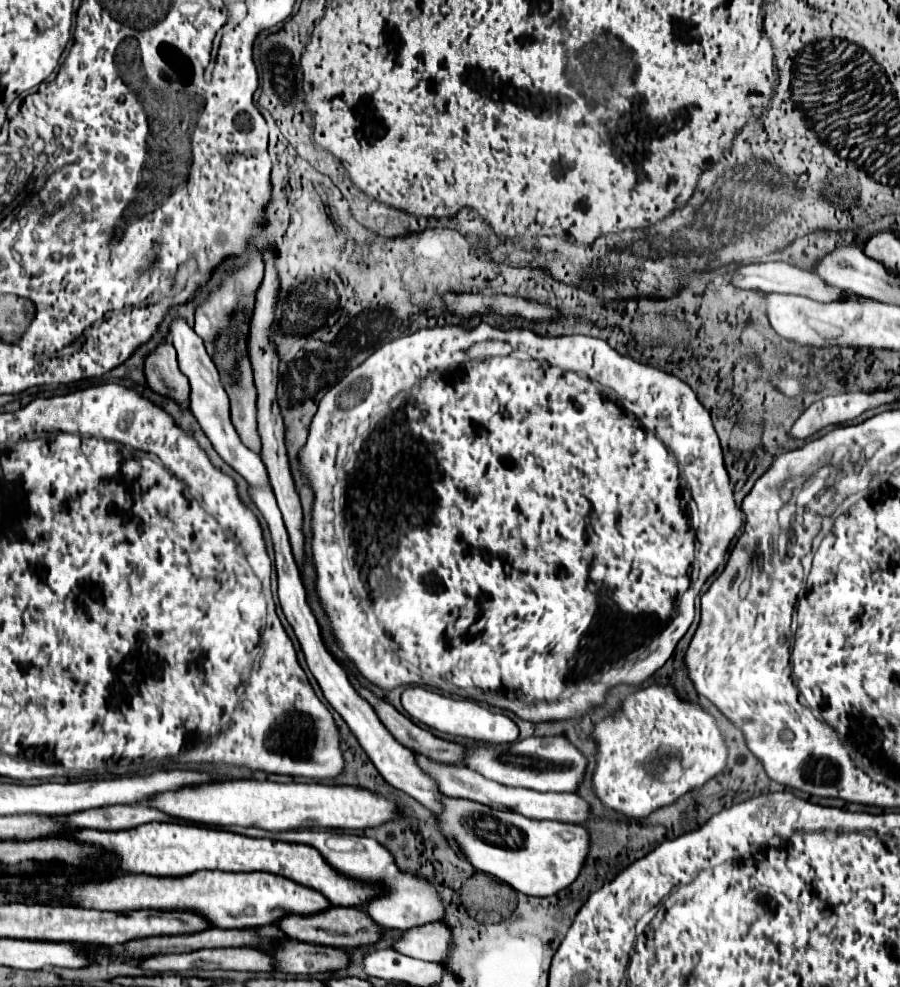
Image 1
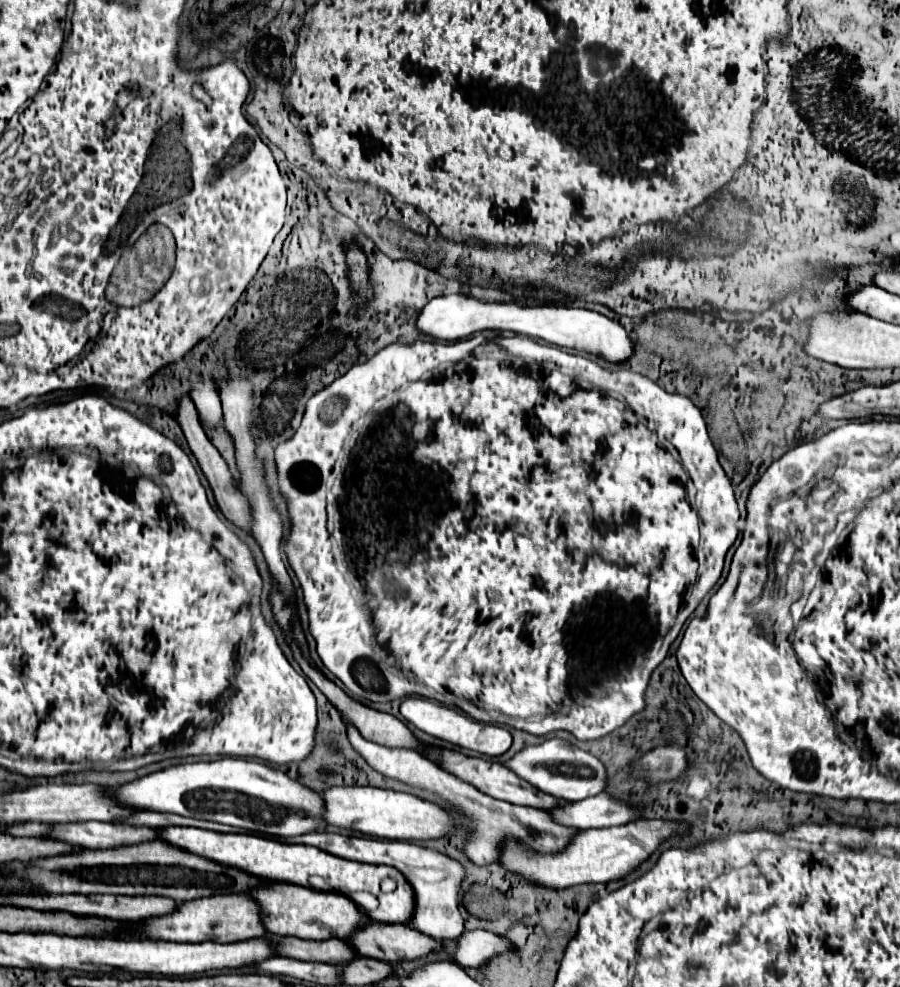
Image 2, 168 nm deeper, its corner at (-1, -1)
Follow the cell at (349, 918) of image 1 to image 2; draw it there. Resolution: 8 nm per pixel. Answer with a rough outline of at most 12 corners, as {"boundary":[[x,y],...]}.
{"boundary":[[372,921],[350,943],[362,957],[414,961],[442,943]]}

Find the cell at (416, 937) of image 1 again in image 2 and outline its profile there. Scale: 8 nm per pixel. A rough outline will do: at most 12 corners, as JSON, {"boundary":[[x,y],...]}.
{"boundary":[[464,931],[454,961],[482,969],[492,957],[516,949],[490,931]]}

